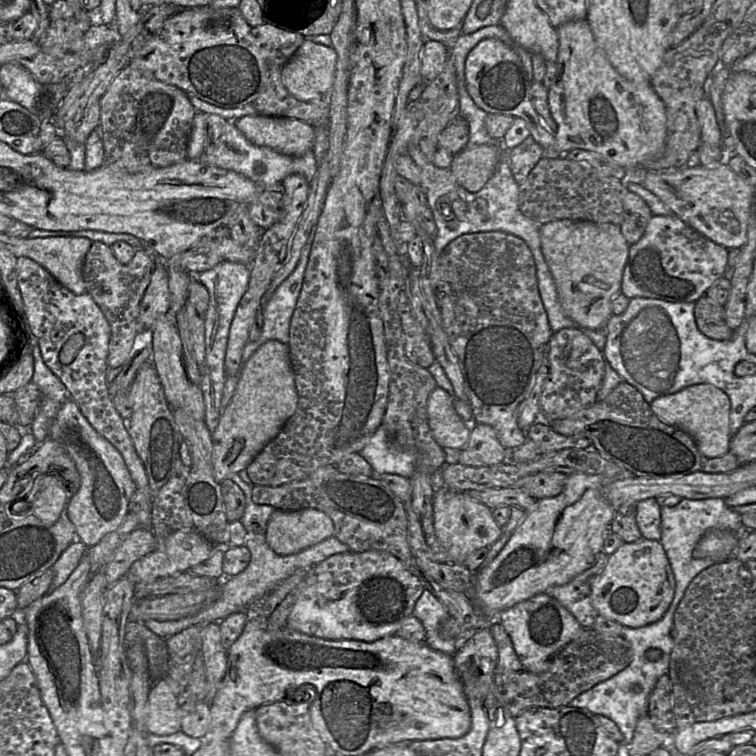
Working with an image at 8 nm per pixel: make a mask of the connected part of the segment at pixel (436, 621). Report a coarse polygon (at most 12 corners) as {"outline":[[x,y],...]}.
{"outline":[[426,589],[413,616],[424,625],[426,643],[453,655],[462,640],[444,638],[440,623],[449,615]]}

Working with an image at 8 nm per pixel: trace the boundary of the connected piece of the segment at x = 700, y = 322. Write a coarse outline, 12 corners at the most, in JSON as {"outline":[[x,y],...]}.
{"outline":[[703,295],[695,303],[698,329],[708,338],[731,339],[724,305]]}

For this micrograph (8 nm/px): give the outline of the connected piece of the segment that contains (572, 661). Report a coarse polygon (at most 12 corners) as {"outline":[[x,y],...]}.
{"outline":[[503,625],[493,681],[514,717],[569,705],[625,669],[621,635],[585,628],[546,671],[521,663]]}

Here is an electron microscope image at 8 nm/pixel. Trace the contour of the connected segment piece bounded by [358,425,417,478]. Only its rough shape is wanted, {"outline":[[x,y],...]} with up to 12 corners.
{"outline":[[381,425],[358,453],[373,474],[410,478],[416,454],[395,447]]}

